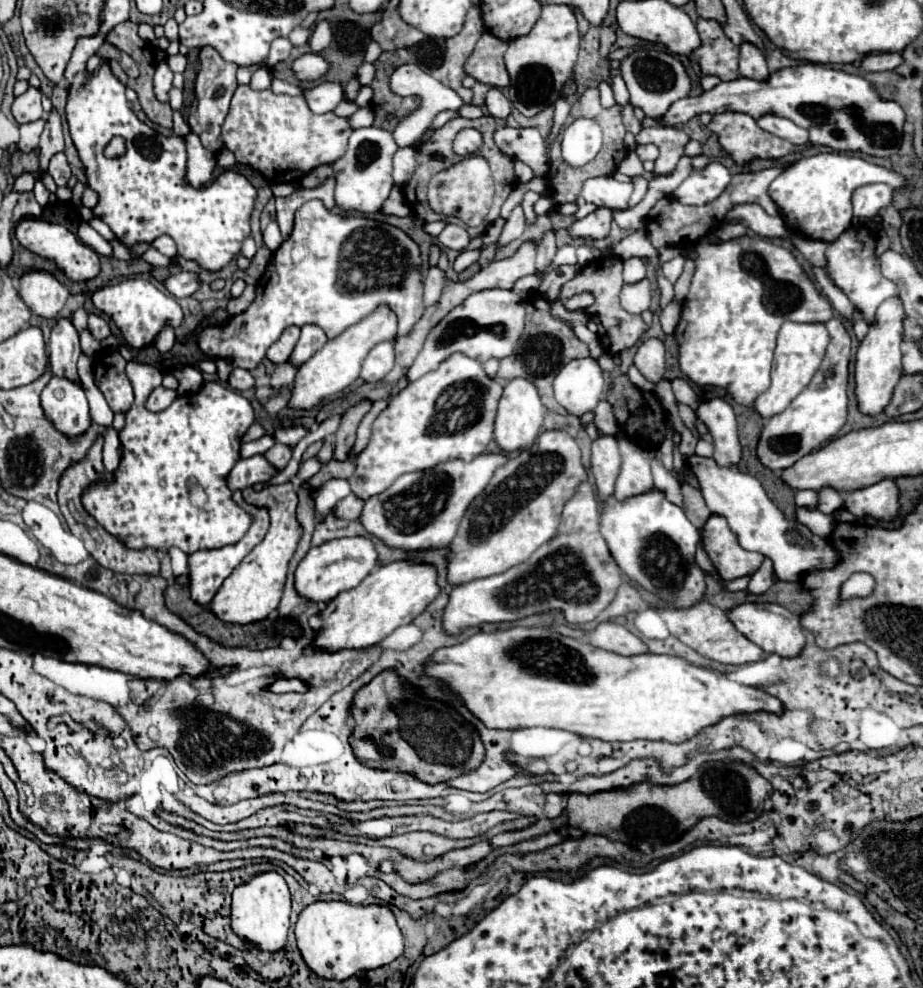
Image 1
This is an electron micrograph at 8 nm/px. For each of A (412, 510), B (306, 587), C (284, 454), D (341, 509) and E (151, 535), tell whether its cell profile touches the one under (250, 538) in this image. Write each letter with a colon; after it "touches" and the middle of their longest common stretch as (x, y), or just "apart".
A: apart
B: apart
C: apart
D: apart
E: touches (240, 537)

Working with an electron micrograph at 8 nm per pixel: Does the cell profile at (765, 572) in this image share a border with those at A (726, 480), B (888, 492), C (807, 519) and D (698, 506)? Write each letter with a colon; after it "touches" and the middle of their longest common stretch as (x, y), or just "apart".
A: touches (772, 566)
B: apart
C: apart
D: apart

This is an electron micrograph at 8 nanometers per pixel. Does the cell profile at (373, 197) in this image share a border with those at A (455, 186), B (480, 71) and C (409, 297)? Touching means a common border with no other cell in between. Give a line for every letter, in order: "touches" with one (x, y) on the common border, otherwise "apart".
A: apart
B: apart
C: touches (359, 214)

